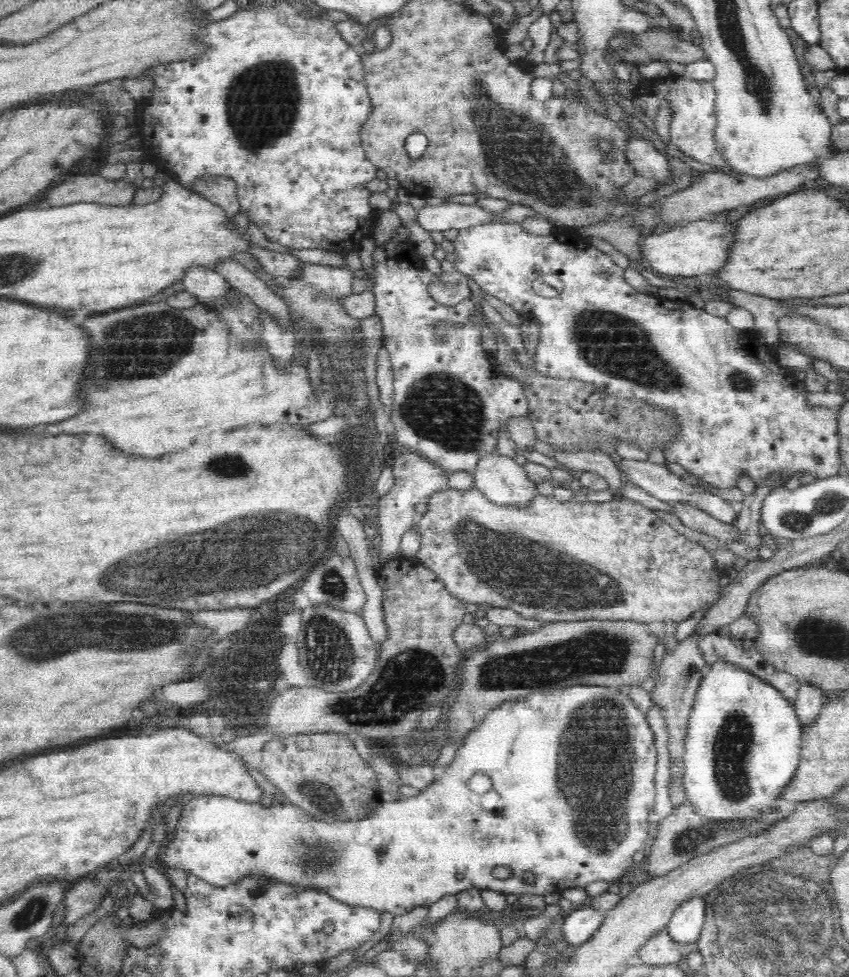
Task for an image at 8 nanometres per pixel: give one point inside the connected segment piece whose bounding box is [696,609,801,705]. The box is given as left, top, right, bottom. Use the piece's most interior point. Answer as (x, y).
(734, 644)

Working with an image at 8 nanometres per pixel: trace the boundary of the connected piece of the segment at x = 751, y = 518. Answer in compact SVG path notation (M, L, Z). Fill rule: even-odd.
M770 482L770 484L766 484L764 488L755 486L752 494L744 496L744 499L739 505L740 510L737 520L733 522L734 525L742 529L742 533L744 533L744 538L742 538L742 540L744 543L752 546L752 548L758 549L761 544L761 536L758 535L761 512L758 512L758 510L762 510L762 504L760 504L760 494L756 496L756 492L760 490L762 494L766 494L767 496L774 489L774 482ZM770 484L772 484L772 486L770 486Z

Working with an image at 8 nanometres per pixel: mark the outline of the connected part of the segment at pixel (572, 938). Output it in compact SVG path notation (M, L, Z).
M588 902L575 908L565 918L563 924L564 938L568 944L580 946L586 944L603 922L606 922L607 911L595 908Z

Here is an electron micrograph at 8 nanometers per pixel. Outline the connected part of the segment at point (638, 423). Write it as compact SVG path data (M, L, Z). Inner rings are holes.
M503 339L497 341L497 350L491 354L491 360L498 365L502 374L519 382L528 405L527 418L537 442L545 444L553 456L564 452L610 455L610 448L618 450L622 444L636 446L650 456L656 450L668 450L684 436L683 419L678 411L646 399L608 393L591 382L552 377L538 371L535 366L526 368L518 362L518 352Z

